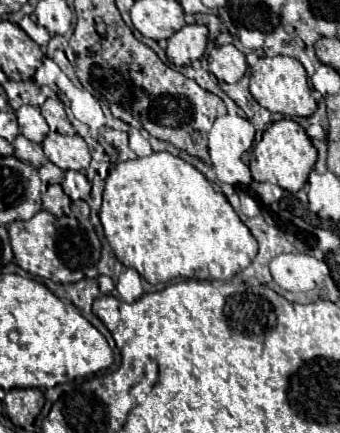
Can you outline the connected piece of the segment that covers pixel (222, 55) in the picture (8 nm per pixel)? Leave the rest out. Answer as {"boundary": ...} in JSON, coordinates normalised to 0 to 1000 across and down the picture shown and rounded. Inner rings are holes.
{"boundary":[[[688,102],[635,106],[612,125],[612,152],[618,152],[618,166],[641,185],[671,189],[671,194],[694,194],[718,176],[724,157],[729,157],[718,125]]]}

